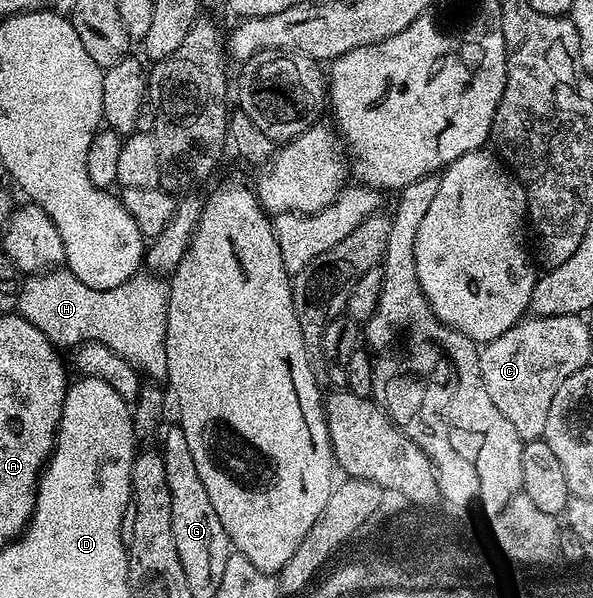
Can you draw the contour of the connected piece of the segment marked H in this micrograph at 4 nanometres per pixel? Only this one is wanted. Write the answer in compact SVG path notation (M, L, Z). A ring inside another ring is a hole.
M66 267L32 275L21 284L18 313L31 328L42 331L53 345L75 347L88 341L110 347L122 359L136 366L145 378L167 382L166 311L167 280L156 275L137 275L118 287L95 289L86 287ZM28 320L28 321L27 321Z

